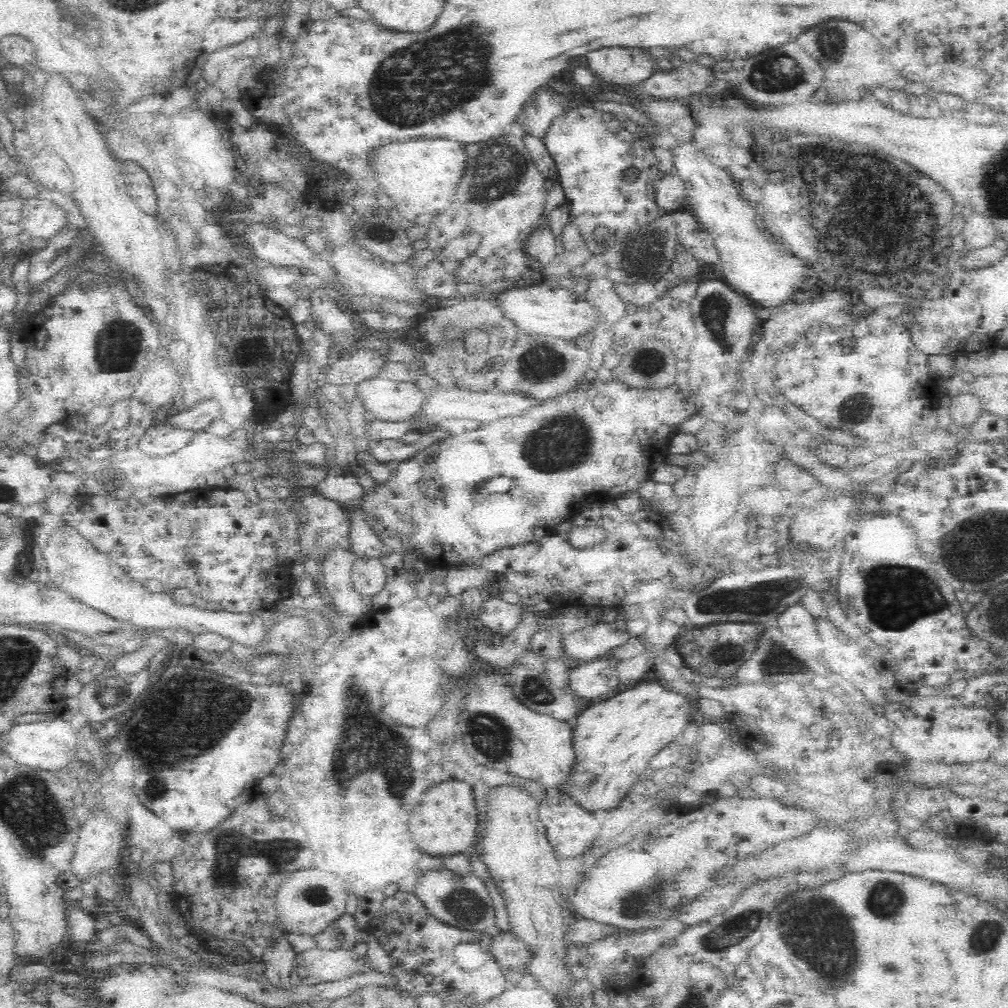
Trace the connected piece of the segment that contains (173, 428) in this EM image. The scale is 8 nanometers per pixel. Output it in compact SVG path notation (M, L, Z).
M162 423L150 428L140 440L140 452L153 457L168 457L186 448L196 437L197 431L178 427L172 423Z

